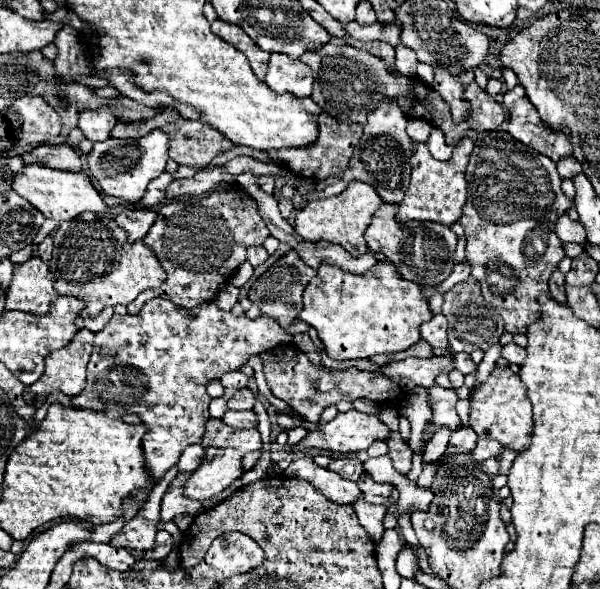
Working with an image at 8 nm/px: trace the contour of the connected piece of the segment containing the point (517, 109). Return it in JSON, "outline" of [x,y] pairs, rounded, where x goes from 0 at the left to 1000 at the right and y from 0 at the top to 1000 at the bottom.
{"outline":[[[868,143],[842,156],[838,177],[848,187],[845,221],[852,231],[858,231],[858,238],[885,248],[898,261],[915,265],[922,275],[932,275],[935,268],[952,261],[948,234],[942,228],[918,224],[918,217],[902,207]]]}

